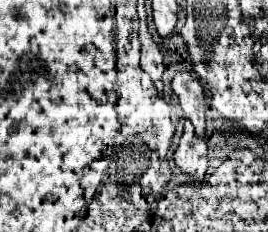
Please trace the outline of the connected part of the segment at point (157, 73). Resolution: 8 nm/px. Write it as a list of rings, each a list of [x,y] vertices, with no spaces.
[[[139,36],[141,40],[141,68],[153,78],[157,90],[163,90],[163,82],[161,82],[161,74],[163,74],[163,54],[157,46],[157,42],[153,40],[153,36]]]

